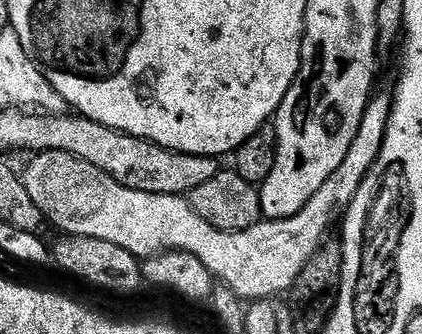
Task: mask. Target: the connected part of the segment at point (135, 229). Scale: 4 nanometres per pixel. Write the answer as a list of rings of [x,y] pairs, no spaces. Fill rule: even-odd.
[[[375,91],[371,95],[368,106],[364,110],[364,118],[360,118],[360,130],[356,130],[356,138],[352,138],[352,146],[348,146],[348,154],[344,154],[344,162],[336,166],[336,174],[312,194],[312,198],[296,214],[283,220],[263,219],[253,224],[248,230],[239,232],[221,232],[216,230],[204,218],[200,218],[192,210],[189,199],[181,196],[165,196],[164,194],[144,194],[140,190],[128,190],[128,186],[120,186],[116,178],[108,178],[104,170],[96,170],[92,162],[84,162],[79,156],[67,152],[40,152],[21,173],[24,186],[32,202],[40,206],[43,217],[50,220],[59,229],[59,233],[68,236],[87,236],[88,238],[104,238],[104,242],[112,242],[115,246],[124,246],[139,258],[159,256],[161,252],[187,252],[200,258],[215,281],[226,284],[243,302],[269,300],[289,293],[290,288],[300,278],[300,270],[308,266],[312,254],[316,254],[324,241],[331,235],[330,227],[340,213],[349,208],[356,198],[356,190],[364,182],[368,170],[374,165],[374,159],[384,146],[384,134],[388,130],[390,105],[392,96],[389,91]]]

